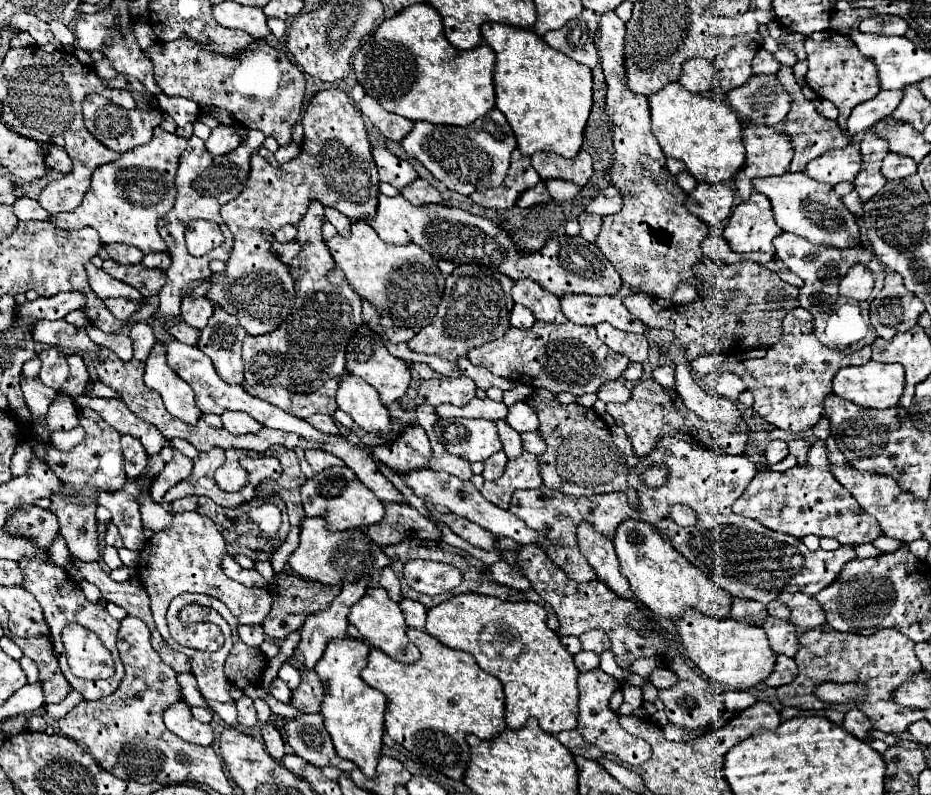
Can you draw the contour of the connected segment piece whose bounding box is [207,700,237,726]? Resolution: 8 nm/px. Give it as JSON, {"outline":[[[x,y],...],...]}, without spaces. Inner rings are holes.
{"outline":[[[207,700],[209,706],[217,713],[220,718],[228,725],[237,725],[237,710],[235,703],[218,703],[216,701]]]}

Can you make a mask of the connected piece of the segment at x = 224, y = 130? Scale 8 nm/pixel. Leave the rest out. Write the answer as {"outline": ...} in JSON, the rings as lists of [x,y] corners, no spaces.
{"outline":[[[218,125],[216,129],[212,129],[212,135],[206,141],[206,149],[212,155],[226,155],[230,151],[234,151],[240,145],[240,137],[236,133],[234,127],[226,127],[226,125]]]}

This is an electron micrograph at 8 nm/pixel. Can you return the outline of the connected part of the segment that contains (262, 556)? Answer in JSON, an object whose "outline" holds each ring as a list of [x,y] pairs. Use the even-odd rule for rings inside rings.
{"outline":[[[192,495],[192,497],[182,497],[182,499],[178,499],[178,501],[172,503],[172,513],[184,513],[184,511],[194,511],[194,513],[200,513],[200,515],[210,517],[210,519],[216,523],[218,531],[222,533],[222,537],[224,537],[224,541],[226,541],[226,551],[228,551],[230,555],[242,553],[242,555],[246,555],[246,557],[250,557],[250,559],[254,559],[254,561],[266,561],[266,559],[270,559],[272,553],[284,543],[286,533],[288,533],[288,529],[290,529],[288,517],[284,515],[284,517],[282,517],[282,527],[280,527],[280,539],[276,539],[276,541],[258,539],[258,529],[252,527],[252,521],[250,521],[248,513],[242,511],[242,505],[236,507],[236,509],[228,509],[228,507],[220,507],[220,505],[212,503],[212,499],[208,499],[208,497],[196,497],[196,495]]]}

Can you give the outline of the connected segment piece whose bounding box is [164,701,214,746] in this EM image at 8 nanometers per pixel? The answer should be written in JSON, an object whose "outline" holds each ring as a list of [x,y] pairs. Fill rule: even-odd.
{"outline":[[[178,701],[164,711],[164,723],[172,733],[182,737],[184,741],[202,746],[212,745],[214,741],[214,729],[196,721],[190,713],[190,707],[184,701]]]}

